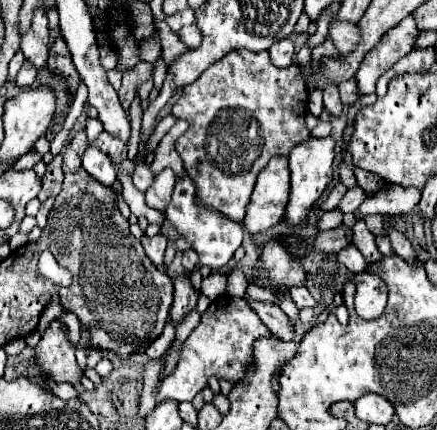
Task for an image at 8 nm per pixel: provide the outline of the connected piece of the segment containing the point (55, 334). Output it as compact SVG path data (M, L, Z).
M59 321L51 323L35 351L37 361L43 367L43 375L47 379L71 385L81 379L83 373L75 361L75 347L69 343L67 331L61 329Z

